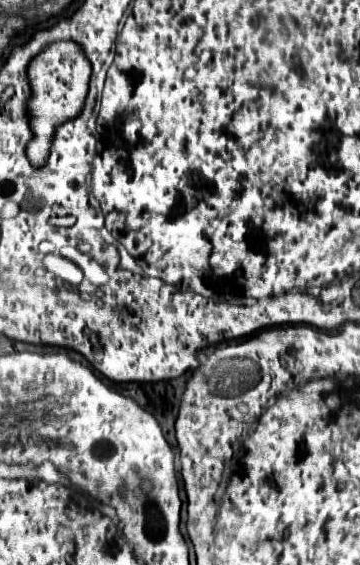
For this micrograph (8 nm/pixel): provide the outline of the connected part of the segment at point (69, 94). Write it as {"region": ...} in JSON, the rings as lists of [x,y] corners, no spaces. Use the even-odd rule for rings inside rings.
{"region":[[[54,41],[46,45],[30,61],[28,81],[30,81],[32,95],[28,97],[26,107],[28,107],[28,123],[30,123],[32,139],[26,147],[26,157],[32,167],[40,169],[46,165],[56,127],[76,119],[82,113],[86,95],[88,95],[90,73],[92,73],[90,61],[84,57],[84,51],[76,41]]]}

